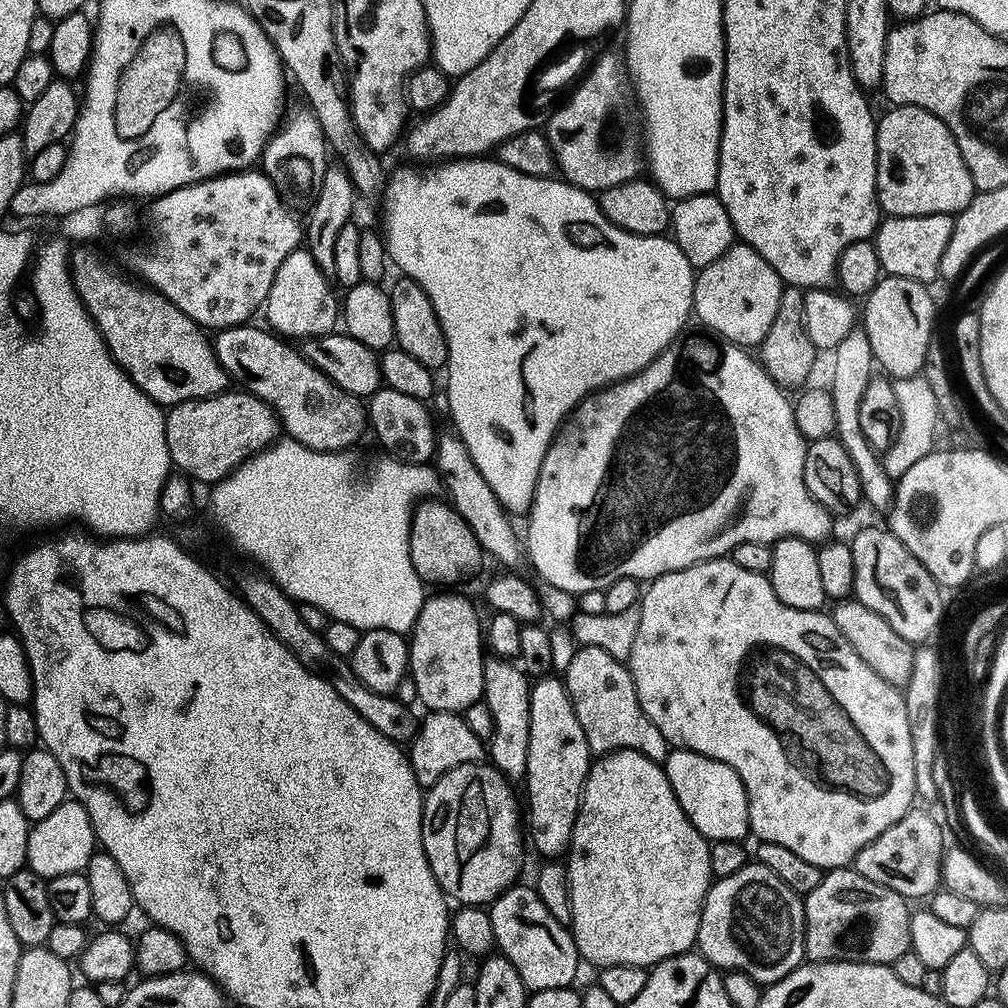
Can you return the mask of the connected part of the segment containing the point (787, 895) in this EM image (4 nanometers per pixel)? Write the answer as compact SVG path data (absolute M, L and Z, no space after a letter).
M759 862L745 864L742 870L738 870L738 874L713 879L702 906L695 947L698 949L699 955L705 956L711 962L713 968L724 972L744 972L750 978L754 978L757 984L761 986L767 986L786 978L786 974L790 974L799 968L806 960L804 951L804 901L801 893L790 890L790 886L786 886L786 882L782 882L782 878L778 878L778 874L774 874L774 870L766 870L766 866L762 866Z

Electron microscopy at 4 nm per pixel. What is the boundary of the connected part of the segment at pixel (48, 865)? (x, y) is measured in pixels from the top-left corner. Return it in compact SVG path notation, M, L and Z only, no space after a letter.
M69 798L62 802L62 806L58 806L58 810L54 810L54 814L49 814L47 818L42 818L42 822L29 827L26 866L47 882L58 878L58 874L84 872L97 848L98 841L92 829L90 814L86 814L86 810L77 800Z

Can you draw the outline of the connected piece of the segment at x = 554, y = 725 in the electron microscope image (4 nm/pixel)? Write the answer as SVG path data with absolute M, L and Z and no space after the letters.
M552 674L541 675L539 679L532 684L532 697L530 698L530 730L528 731L528 753L526 754L526 774L524 780L528 784L528 808L526 804L526 832L532 835L532 844L538 851L544 855L544 858L560 858L569 851L572 843L572 831L574 830L574 822L576 816L580 812L580 797L584 794L584 779L588 776L590 767L590 749L588 739L582 730L582 726L578 722L578 718L574 714L574 706L572 699L568 697L568 689L564 687L563 679L556 680Z

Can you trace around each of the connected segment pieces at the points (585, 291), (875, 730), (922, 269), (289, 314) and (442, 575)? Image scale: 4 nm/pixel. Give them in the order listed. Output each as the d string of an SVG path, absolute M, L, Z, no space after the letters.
M453 158L435 166L408 167L412 168L400 168L393 176L391 173L384 185L382 237L387 248L387 259L393 265L396 263L405 277L416 282L433 304L450 357L446 365L448 412L456 423L455 435L466 446L474 466L478 466L478 474L486 478L486 486L494 490L501 504L517 504L524 510L531 509L536 488L542 483L540 471L544 468L544 459L550 456L552 441L577 405L609 384L618 384L629 376L639 374L685 331L684 323L688 316L693 315L694 269L675 239L667 235L639 236L614 226L606 214L602 214L600 201L593 193L575 188L563 178L522 174L495 158Z
M730 558L704 560L700 564L691 564L682 570L656 577L643 589L638 607L640 621L637 637L634 638L633 650L628 656L626 667L632 676L642 710L669 745L686 746L695 752L714 757L721 755L720 748L716 745L716 723L720 720L719 712L724 715L732 732L724 736L728 745L725 746L723 755L727 757L729 766L744 777L744 788L748 792L748 826L751 835L757 836L757 841L786 846L786 850L794 850L798 858L803 858L821 870L846 868L855 861L857 854L866 845L874 842L878 834L882 834L882 830L894 826L894 822L913 811L912 799L916 800L918 796L915 784L915 750L906 716L904 693L897 685L874 674L874 670L870 670L870 666L866 666L866 662L858 658L854 646L846 642L831 615L823 611L807 612L786 606L778 598L778 594L774 594L774 586L767 575L742 570L742 566L738 566L738 562Z
M948 215L898 216L883 219L874 234L881 269L889 276L933 283L940 271L942 254L953 233L955 219Z
M307 247L295 248L286 254L286 262L278 266L278 274L270 282L270 294L264 299L262 309L262 316L268 319L267 327L296 342L309 340L311 336L327 336L338 324L338 296L332 293L331 287L329 277L318 270L318 262L314 262Z
M430 498L413 509L411 534L408 545L415 572L427 585L454 586L456 582L472 575L478 568L484 551L470 526L459 512L445 501Z

